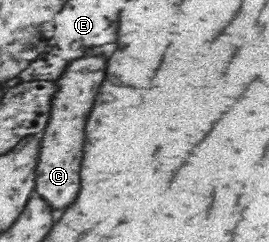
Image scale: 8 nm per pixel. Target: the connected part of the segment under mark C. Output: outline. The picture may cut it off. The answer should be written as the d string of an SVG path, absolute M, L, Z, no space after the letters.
M87 56L71 62L67 66L67 74L63 74L57 83L57 92L53 94L53 106L51 106L51 118L45 128L45 136L41 140L41 154L37 164L37 194L53 208L53 210L65 210L71 206L79 194L79 168L81 168L81 154L85 144L85 124L89 118L89 112L93 108L95 96L99 92L101 82L105 80L105 74L89 74L95 70L105 70L105 58L103 56Z

